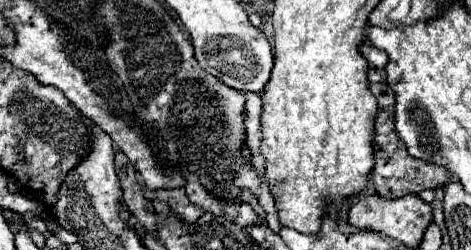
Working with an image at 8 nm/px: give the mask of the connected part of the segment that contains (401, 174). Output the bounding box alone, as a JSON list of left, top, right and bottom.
[368,83,450,197]

